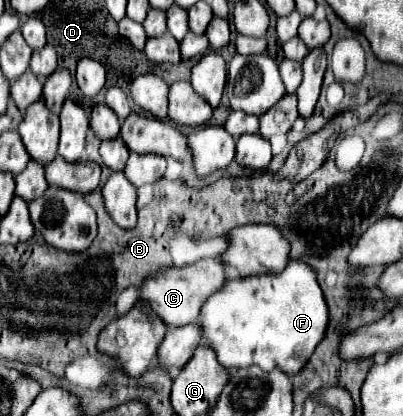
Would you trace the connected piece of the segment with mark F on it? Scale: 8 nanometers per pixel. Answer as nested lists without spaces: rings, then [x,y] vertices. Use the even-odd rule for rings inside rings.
[[[291,261],[283,273],[261,273],[245,279],[229,279],[217,293],[213,293],[201,309],[201,327],[209,345],[215,349],[217,359],[227,369],[239,369],[249,365],[259,365],[269,371],[279,365],[289,377],[295,377],[305,361],[313,355],[313,349],[323,341],[325,329],[329,325],[329,307],[325,305],[323,289],[317,281],[317,273],[311,265],[303,261]]]

